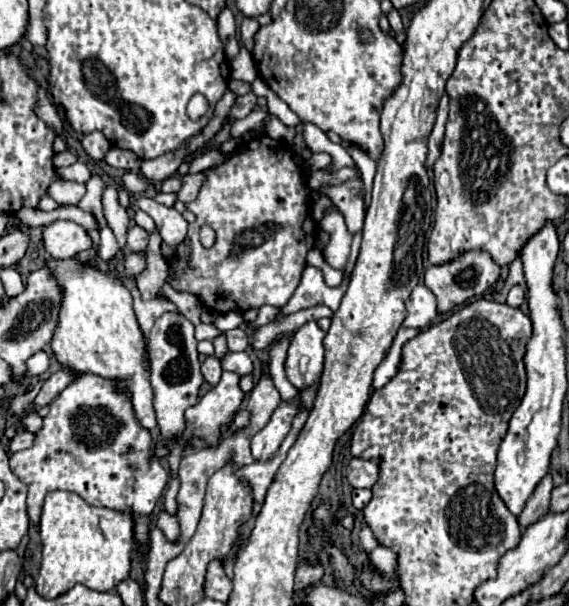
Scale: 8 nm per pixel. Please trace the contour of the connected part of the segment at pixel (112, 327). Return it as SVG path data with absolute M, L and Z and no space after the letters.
M74 258L48 260L54 276L60 280L64 298L60 306L58 328L50 342L56 360L74 370L74 374L96 374L116 382L118 392L130 392L130 404L138 424L151 430L157 426L154 414L154 392L150 386L150 368L146 360L146 338L138 326L132 294L118 280L94 270L80 266Z

